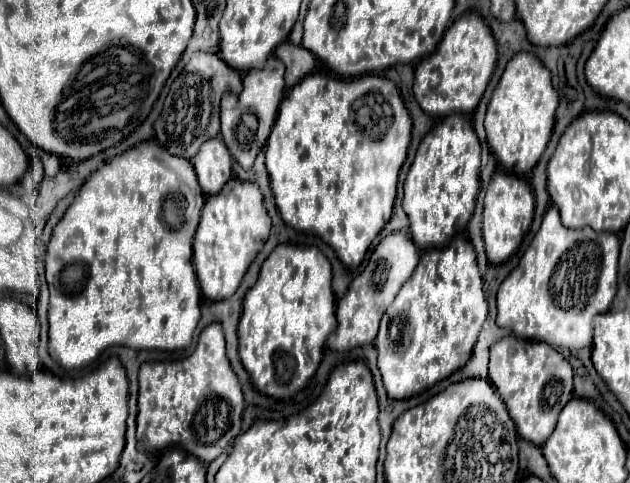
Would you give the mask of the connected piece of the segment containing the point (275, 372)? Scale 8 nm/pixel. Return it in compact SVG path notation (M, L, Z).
M278 244L262 262L256 284L246 292L238 324L240 360L262 394L286 398L314 376L328 334L334 330L332 268L316 246Z

